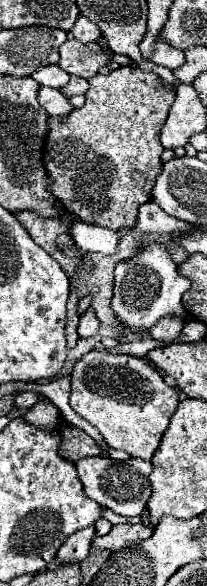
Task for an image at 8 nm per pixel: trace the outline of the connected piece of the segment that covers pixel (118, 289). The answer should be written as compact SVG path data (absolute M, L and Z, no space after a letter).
M148 244L138 256L122 262L114 270L114 296L110 308L114 318L132 332L148 332L160 318L178 316L186 320L182 294L190 288L190 280L176 272L168 248L162 244Z

